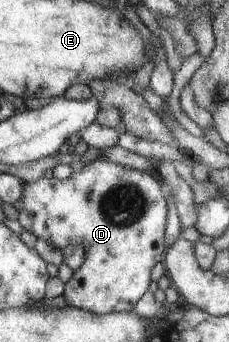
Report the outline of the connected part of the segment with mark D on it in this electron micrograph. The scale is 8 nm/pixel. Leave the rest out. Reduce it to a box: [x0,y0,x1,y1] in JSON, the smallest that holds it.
[17,157,166,314]

